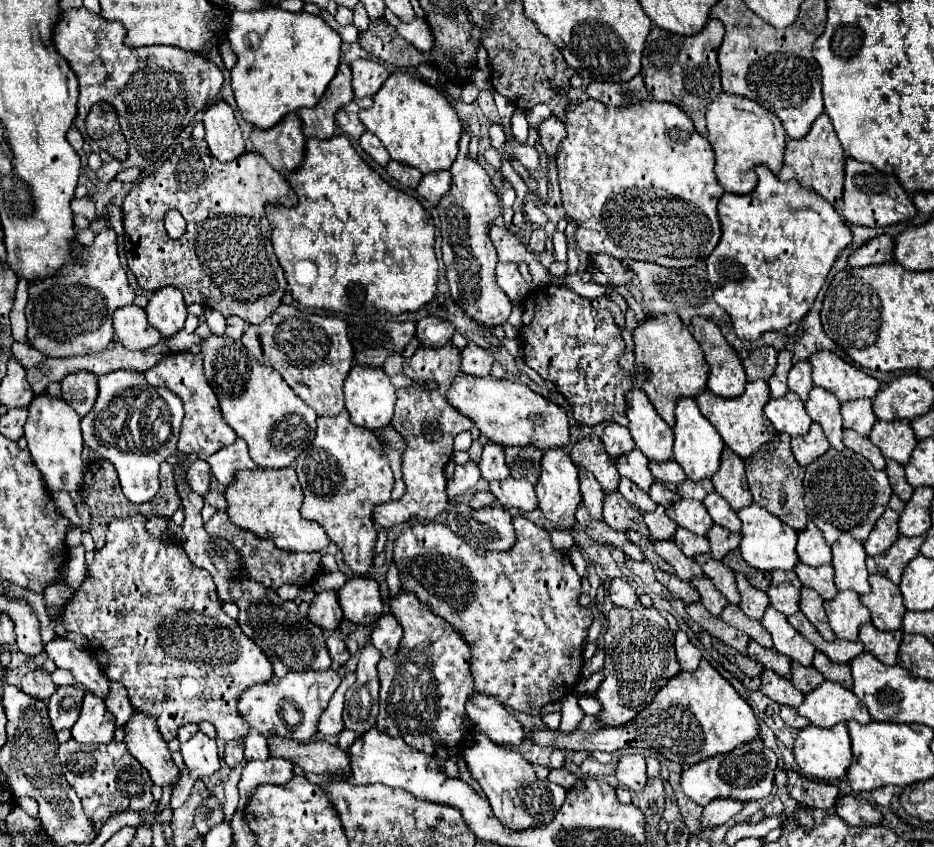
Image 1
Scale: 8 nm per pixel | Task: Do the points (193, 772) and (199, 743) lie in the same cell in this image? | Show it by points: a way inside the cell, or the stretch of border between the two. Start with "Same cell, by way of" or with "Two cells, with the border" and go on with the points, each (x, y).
Same cell, by way of (198, 771), (197, 754)

